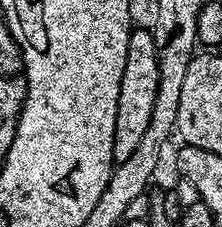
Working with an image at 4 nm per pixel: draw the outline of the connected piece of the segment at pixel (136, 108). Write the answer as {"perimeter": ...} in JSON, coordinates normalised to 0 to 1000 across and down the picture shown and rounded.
{"perimeter":[[[599,128],[595,154],[577,163],[577,260],[568,264],[568,300],[550,317],[550,370],[532,423],[523,577],[514,581],[514,652],[505,656],[505,674],[527,700],[590,700],[599,692],[590,678],[608,683],[635,656],[640,630],[653,621],[649,586],[662,581],[667,551],[685,537],[685,480],[712,463],[703,410],[716,366],[721,264],[703,154],[680,128]]]}

